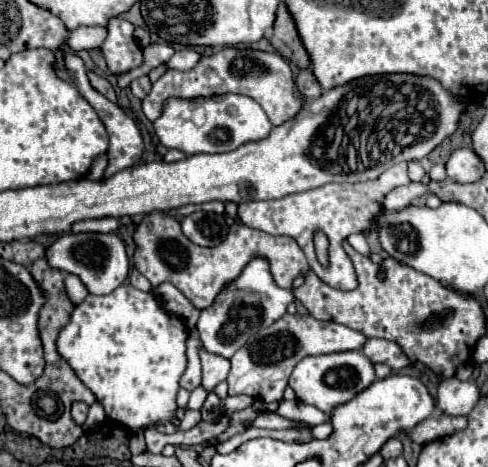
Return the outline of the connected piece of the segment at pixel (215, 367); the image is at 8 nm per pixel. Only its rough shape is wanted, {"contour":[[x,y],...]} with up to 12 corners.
{"contour":[[206,350],[202,358],[202,388],[212,392],[226,380],[230,362]]}

